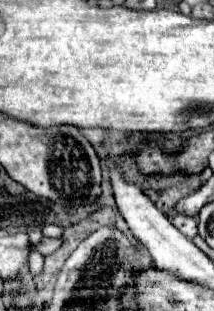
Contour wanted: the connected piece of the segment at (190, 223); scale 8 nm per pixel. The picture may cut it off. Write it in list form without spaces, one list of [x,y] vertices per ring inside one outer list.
[[[174,215],[170,221],[172,221],[172,225],[174,225],[178,231],[182,231],[188,239],[192,239],[192,237],[198,235],[198,229],[196,229],[198,219],[196,219],[196,217],[182,217],[182,215]]]

